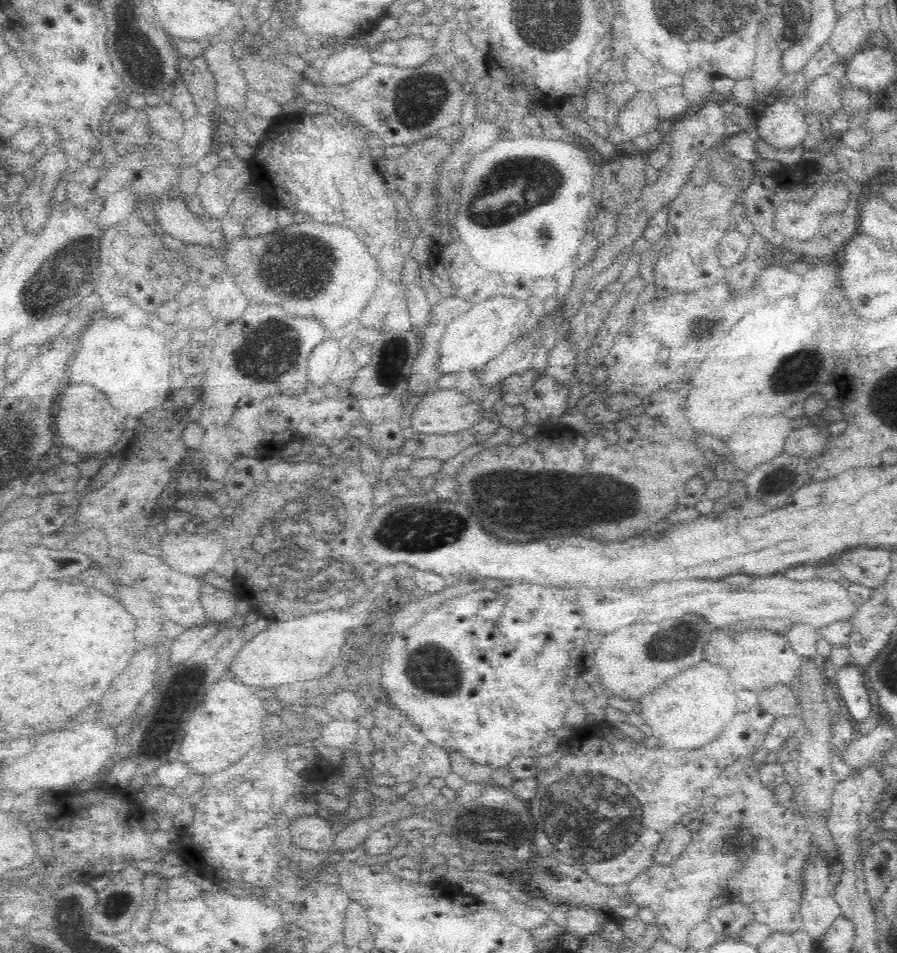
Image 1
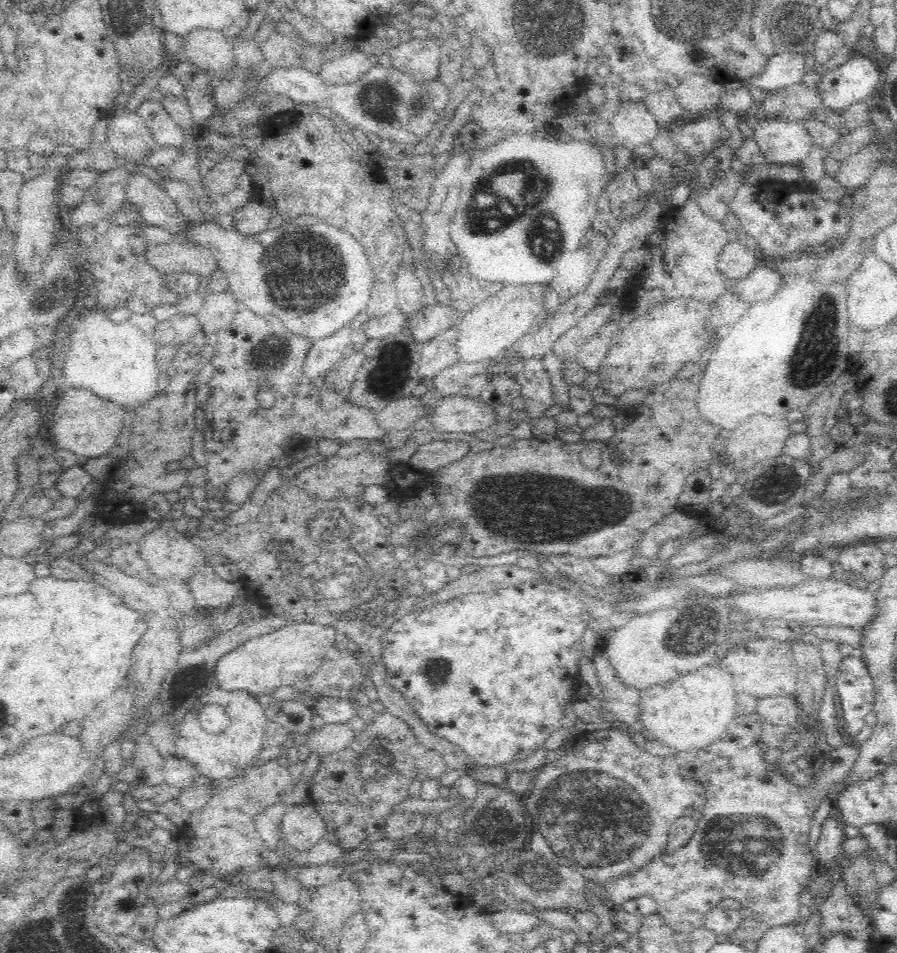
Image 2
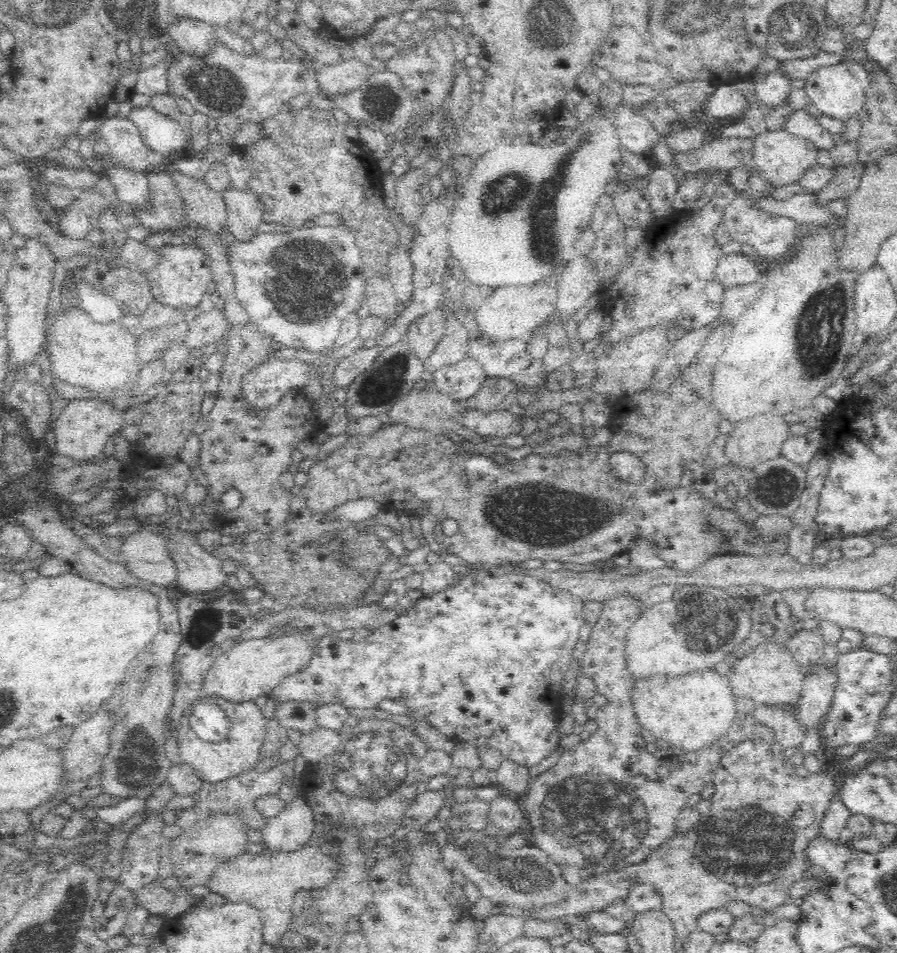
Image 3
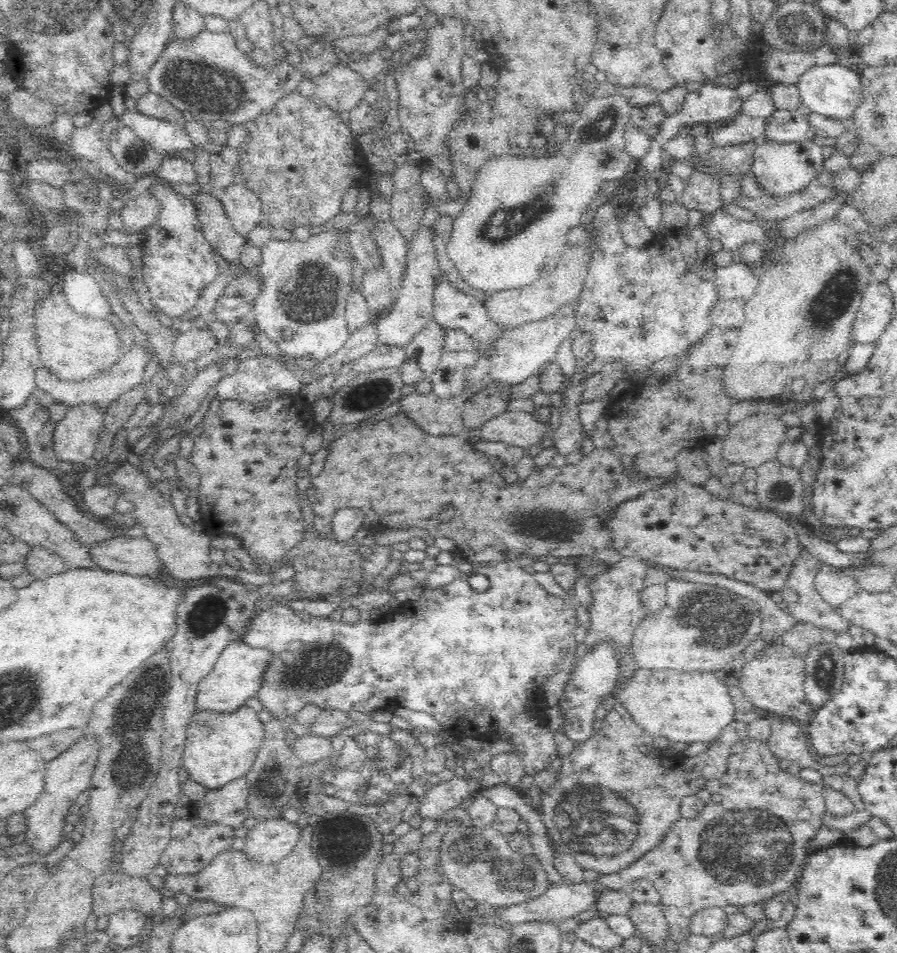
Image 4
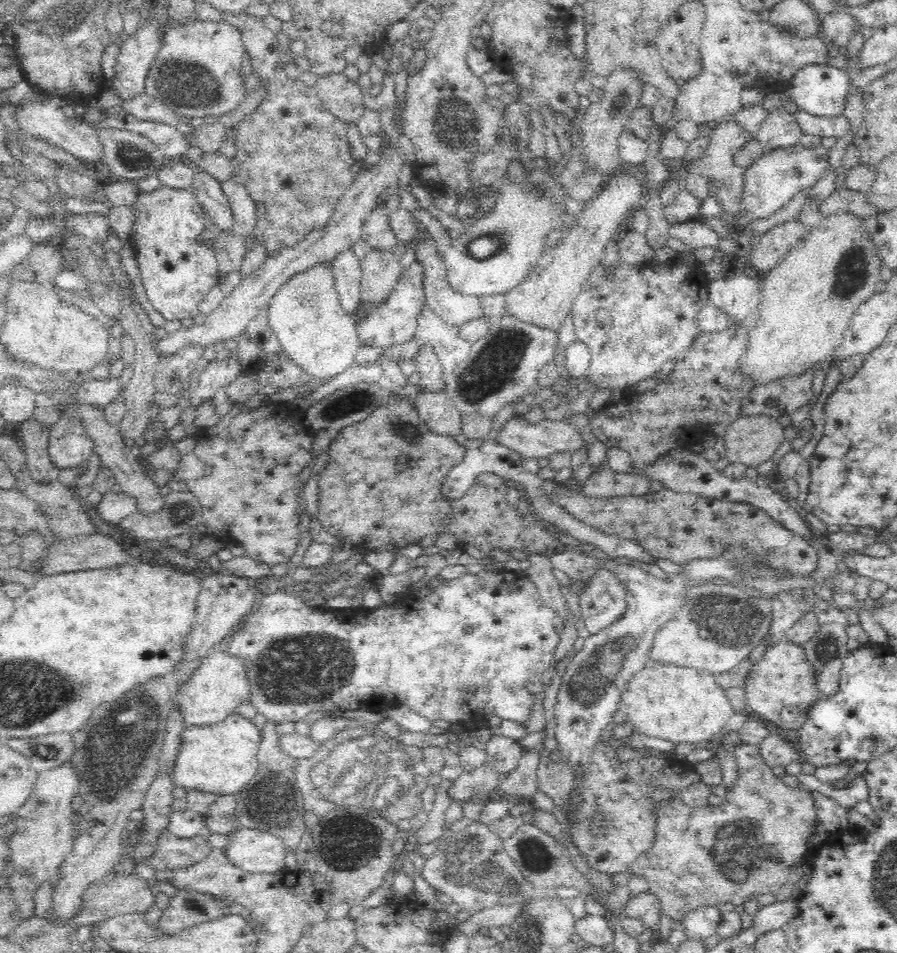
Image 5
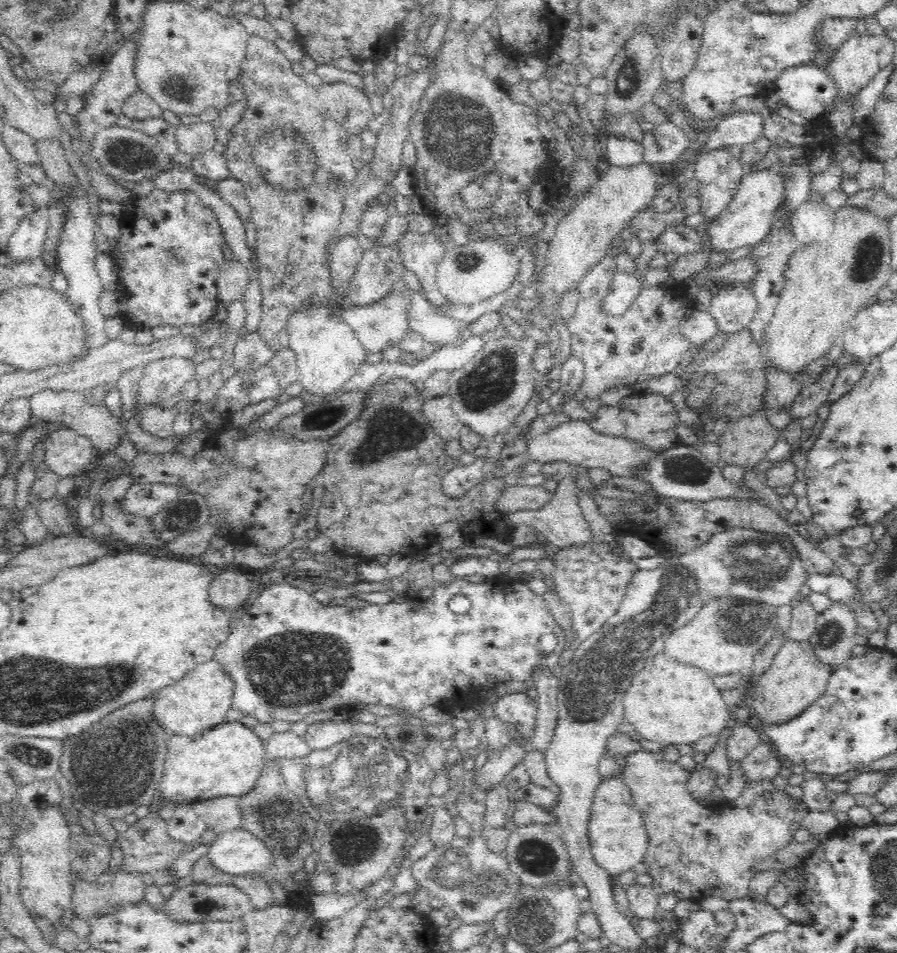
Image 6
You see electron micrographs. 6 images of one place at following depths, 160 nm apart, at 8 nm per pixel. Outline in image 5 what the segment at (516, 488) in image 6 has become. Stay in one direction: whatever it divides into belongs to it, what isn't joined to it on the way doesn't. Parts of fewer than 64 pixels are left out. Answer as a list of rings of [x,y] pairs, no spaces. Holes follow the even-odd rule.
[[[667,487],[640,496],[607,499],[585,497],[574,493],[561,494],[561,490],[550,490],[549,497],[577,520],[598,532],[634,542],[645,554],[653,558],[654,562],[664,560],[685,569],[696,561],[725,560],[725,564],[738,573],[739,580],[752,579],[753,582],[760,582],[762,577],[774,577],[775,580],[780,580],[780,577],[802,578],[816,569],[818,551],[808,541],[787,530],[780,522],[770,517],[769,512],[748,503],[732,502],[714,496],[704,496],[692,490],[680,491]]]

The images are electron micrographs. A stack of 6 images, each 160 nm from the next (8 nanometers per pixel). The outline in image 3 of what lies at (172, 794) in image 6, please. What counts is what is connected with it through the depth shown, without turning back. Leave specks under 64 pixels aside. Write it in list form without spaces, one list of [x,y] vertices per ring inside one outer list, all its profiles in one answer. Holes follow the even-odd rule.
[[[219,694],[205,695],[201,699],[206,703],[220,704],[228,712],[228,716],[232,720],[230,736],[228,736],[228,740],[218,742],[218,744],[204,742],[196,736],[196,732],[186,722],[182,722],[184,726],[174,729],[174,735],[180,742],[177,744],[180,754],[177,754],[176,758],[192,764],[196,768],[196,774],[206,782],[220,782],[230,776],[238,776],[242,770],[248,770],[254,764],[258,764],[258,760],[262,759],[261,750],[267,729],[267,719],[262,715],[262,709],[256,705],[255,701],[230,702]]]

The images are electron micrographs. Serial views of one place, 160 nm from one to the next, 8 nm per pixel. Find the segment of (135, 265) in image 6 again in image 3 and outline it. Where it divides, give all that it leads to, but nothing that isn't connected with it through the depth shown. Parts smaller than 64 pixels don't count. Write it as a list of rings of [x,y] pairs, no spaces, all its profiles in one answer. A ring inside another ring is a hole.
[[[163,245],[159,253],[163,255],[158,266],[148,271],[152,294],[155,300],[176,308],[190,309],[200,305],[203,295],[211,291],[211,260],[202,250],[189,245]]]

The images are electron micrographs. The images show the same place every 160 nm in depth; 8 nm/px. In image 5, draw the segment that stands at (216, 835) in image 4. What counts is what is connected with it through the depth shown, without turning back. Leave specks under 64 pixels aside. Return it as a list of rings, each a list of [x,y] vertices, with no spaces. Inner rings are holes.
[[[168,830],[162,832],[159,849],[147,860],[157,871],[181,869],[202,862],[214,847],[205,832],[188,838],[178,838]]]

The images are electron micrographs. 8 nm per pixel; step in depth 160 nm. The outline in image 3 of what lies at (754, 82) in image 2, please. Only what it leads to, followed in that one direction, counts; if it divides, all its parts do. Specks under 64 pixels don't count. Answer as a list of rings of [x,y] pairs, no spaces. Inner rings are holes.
[[[779,62],[779,67],[774,72],[760,74],[756,80],[756,94],[758,103],[763,103],[768,107],[778,107],[790,96],[795,81],[788,75],[788,69],[784,62]]]

